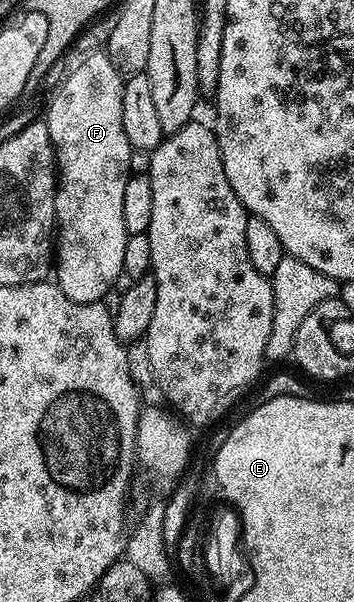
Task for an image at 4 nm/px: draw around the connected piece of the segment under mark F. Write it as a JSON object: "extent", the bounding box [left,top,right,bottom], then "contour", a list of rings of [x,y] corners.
{"extent":[45,52,132,303],"contour":[[[106,52],[91,53],[67,78],[55,93],[45,120],[51,146],[55,149],[57,184],[55,187],[55,227],[57,240],[53,253],[57,260],[53,265],[53,277],[60,291],[73,303],[103,301],[115,280],[124,276],[123,262],[128,239],[125,227],[123,198],[125,183],[132,176],[129,167],[131,144],[125,139],[125,123],[121,123],[121,99],[124,74],[111,62]]]}

